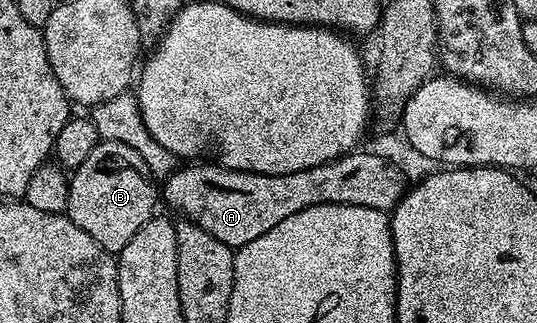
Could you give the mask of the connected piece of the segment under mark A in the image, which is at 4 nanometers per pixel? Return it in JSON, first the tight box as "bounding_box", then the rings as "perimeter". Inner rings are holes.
{"bounding_box":[163,148,407,248],"perimeter":[[[364,148],[344,154],[342,158],[315,164],[311,168],[303,168],[290,174],[256,174],[216,164],[185,164],[166,177],[163,184],[164,205],[166,202],[171,209],[178,210],[177,214],[182,219],[190,220],[199,228],[203,228],[204,232],[209,232],[211,236],[232,248],[240,248],[251,244],[251,240],[259,240],[263,232],[271,232],[271,228],[275,228],[275,224],[283,224],[287,216],[295,216],[312,206],[343,204],[392,211],[407,189],[405,174],[395,163],[388,162],[381,154],[368,154]]]}

